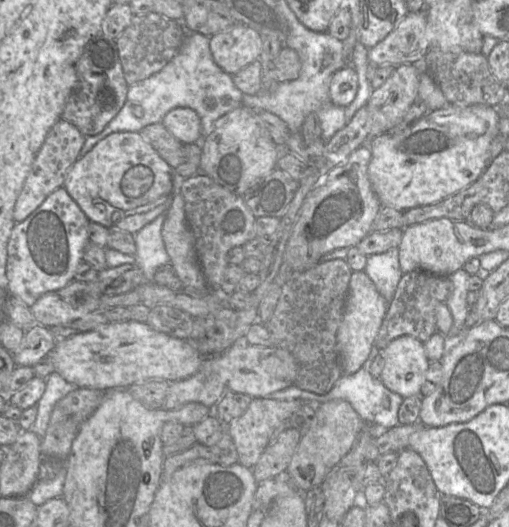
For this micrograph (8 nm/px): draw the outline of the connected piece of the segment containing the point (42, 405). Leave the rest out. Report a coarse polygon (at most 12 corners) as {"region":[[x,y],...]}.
{"region":[[57,372],[46,378],[29,430],[43,438],[55,404],[76,388]]}

